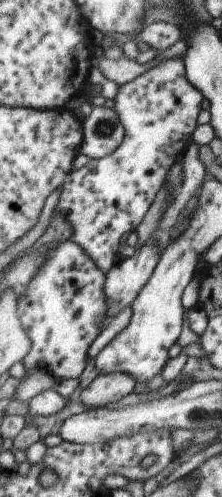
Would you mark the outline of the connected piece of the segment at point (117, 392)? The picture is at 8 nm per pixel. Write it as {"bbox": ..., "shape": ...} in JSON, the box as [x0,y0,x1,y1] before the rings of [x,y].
{"bbox":[75,372,134,409],"shape":[[[124,372],[98,374],[94,380],[75,398],[80,409],[99,408],[120,401],[122,397],[134,392],[134,376]]]}

